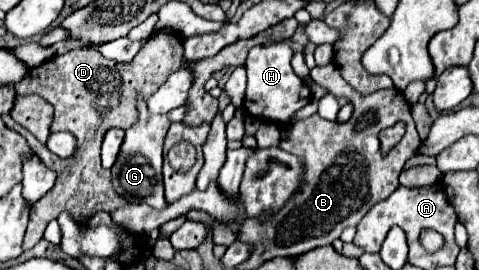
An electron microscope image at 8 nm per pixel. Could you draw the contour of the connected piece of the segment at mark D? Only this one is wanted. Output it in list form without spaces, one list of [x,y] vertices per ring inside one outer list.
[[[156,33],[128,63],[106,59],[96,49],[72,49],[64,55],[52,57],[40,67],[34,67],[28,77],[16,85],[18,95],[40,95],[54,107],[52,131],[68,131],[76,137],[76,151],[72,157],[56,157],[44,163],[46,167],[56,171],[56,185],[32,205],[28,229],[22,243],[24,251],[32,249],[42,239],[48,221],[56,219],[60,211],[70,211],[74,219],[78,219],[94,211],[114,213],[116,209],[126,205],[124,199],[118,201],[118,195],[112,187],[112,171],[102,169],[100,163],[100,145],[104,133],[112,127],[132,127],[138,121],[138,99],[148,101],[148,97],[158,91],[168,75],[178,71],[182,63],[182,37],[178,33]]]

